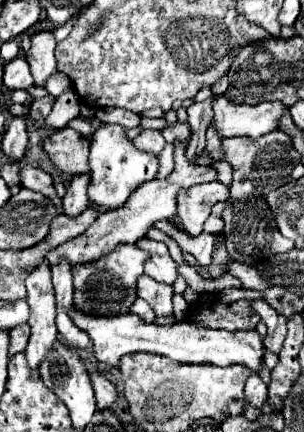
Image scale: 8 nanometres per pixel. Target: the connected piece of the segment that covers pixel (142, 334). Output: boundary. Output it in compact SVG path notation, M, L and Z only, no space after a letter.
M73 310L71 318L79 328L83 328L91 336L95 344L95 358L109 366L117 366L121 356L133 352L161 354L175 362L185 362L185 364L213 364L213 366L241 364L253 372L261 372L263 366L263 336L257 330L229 332L229 330L191 328L189 324L159 326L159 324L143 322L137 314L105 318L105 316L87 316L79 310Z

